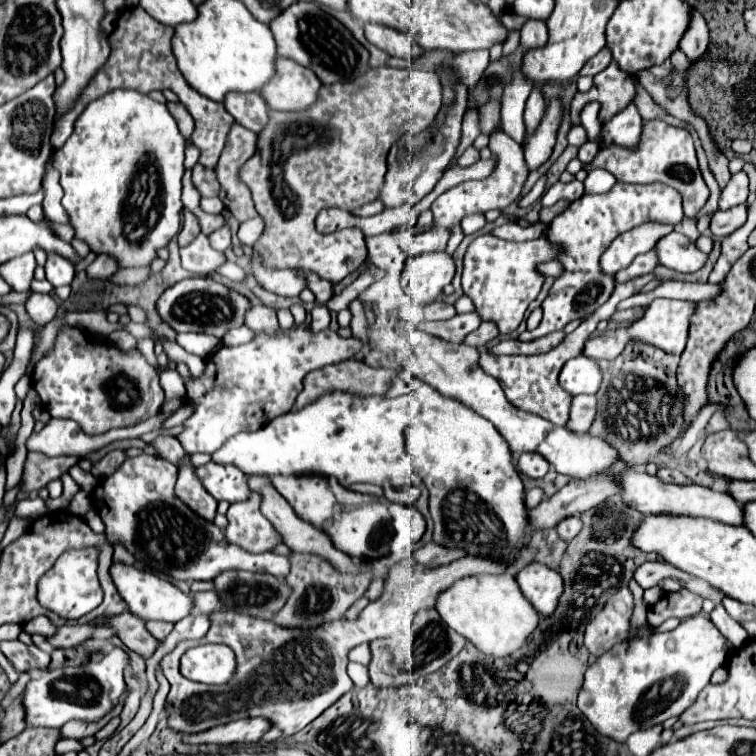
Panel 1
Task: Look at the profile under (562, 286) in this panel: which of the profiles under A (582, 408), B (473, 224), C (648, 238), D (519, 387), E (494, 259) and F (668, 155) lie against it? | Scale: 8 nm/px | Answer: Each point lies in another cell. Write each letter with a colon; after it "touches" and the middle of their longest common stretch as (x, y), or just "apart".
A: apart
B: apart
C: touches (620, 234)
D: touches (601, 305)
E: touches (558, 243)
F: touches (677, 192)

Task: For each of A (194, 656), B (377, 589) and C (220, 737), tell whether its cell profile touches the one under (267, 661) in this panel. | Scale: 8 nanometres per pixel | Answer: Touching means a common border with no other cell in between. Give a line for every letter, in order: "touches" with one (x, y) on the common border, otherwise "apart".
A: touches (204, 682)
B: touches (383, 591)
C: touches (229, 721)

